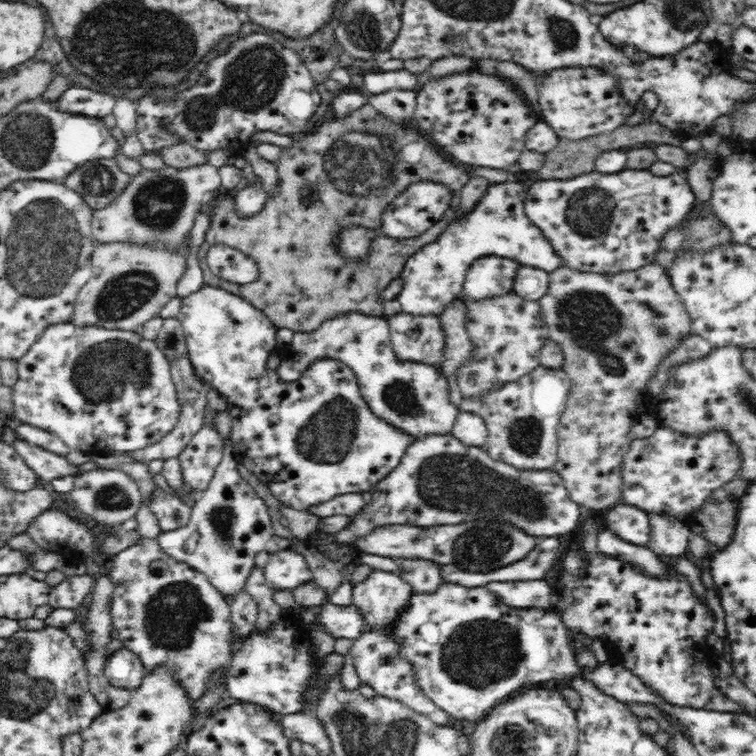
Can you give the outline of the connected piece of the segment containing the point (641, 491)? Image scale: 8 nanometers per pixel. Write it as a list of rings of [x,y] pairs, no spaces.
[[[660,425],[650,436],[631,442],[630,450],[623,461],[622,499],[624,503],[640,507],[648,513],[680,519],[688,526],[694,524],[692,520],[706,502],[706,498],[710,498],[716,488],[736,479],[738,476],[736,472],[740,468],[742,468],[740,447],[732,441],[732,437],[726,431],[716,429],[701,435],[688,435]]]

